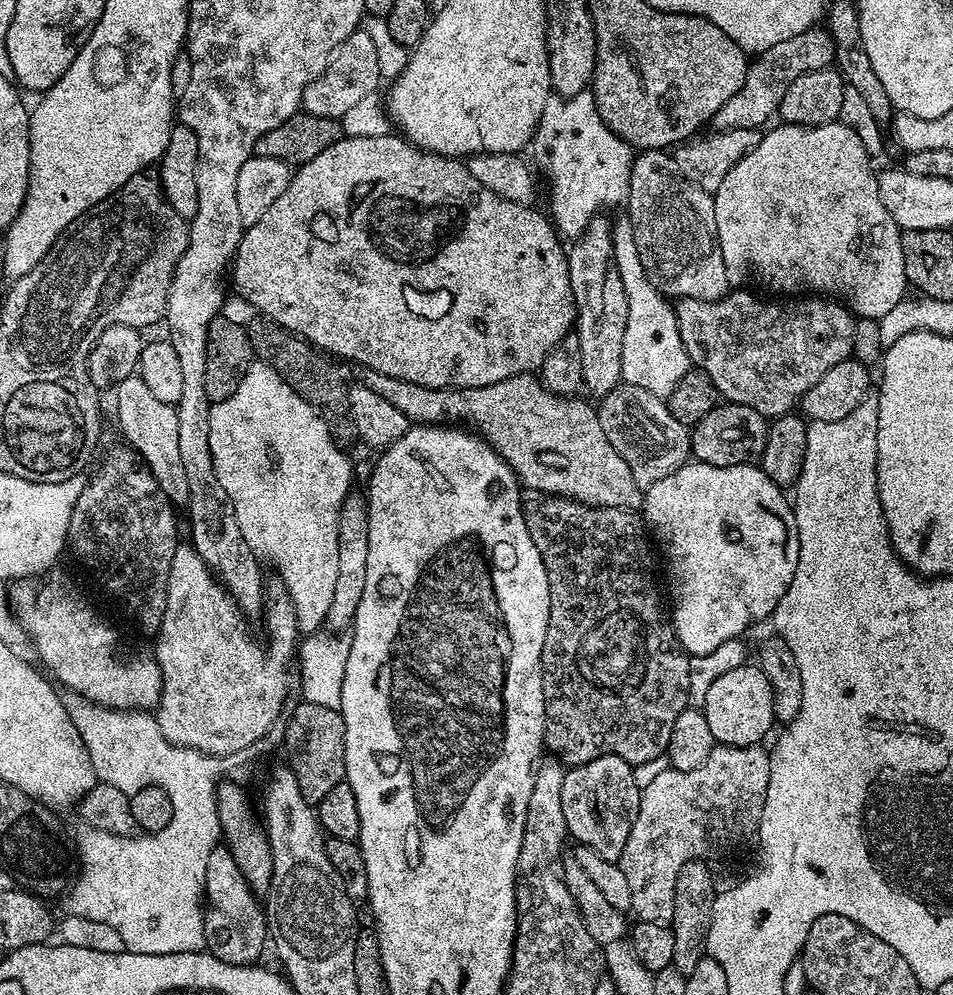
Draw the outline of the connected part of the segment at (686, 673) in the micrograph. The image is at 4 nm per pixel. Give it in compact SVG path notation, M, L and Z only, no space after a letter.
M533 488L521 491L520 505L550 582L550 622L540 663L544 671L545 749L565 766L594 762L603 756L617 756L635 766L664 756L674 721L689 703L691 666L689 657L676 645L676 632L660 601L643 519L627 508L580 504Z

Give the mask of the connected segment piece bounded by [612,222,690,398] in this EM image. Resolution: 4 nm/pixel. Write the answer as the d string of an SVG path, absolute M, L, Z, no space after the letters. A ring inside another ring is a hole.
M621 222L613 227L612 245L616 255L616 269L622 278L622 286L628 299L626 334L622 338L621 381L666 398L670 390L678 386L678 378L682 378L682 374L686 374L690 367L686 346L682 346L682 338L676 325L676 311L650 282L642 266L642 258L638 258L638 246L634 242L631 224Z

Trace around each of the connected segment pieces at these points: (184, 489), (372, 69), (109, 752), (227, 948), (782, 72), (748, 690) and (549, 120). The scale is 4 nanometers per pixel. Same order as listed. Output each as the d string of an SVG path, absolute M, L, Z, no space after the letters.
M139 374L126 377L116 385L116 420L120 423L123 443L136 451L158 482L158 486L173 502L186 502L190 498L190 486L186 483L186 473L182 467L182 457L178 451L178 414L175 407L150 394L146 382Z
M363 30L351 32L346 39L332 51L326 70L302 94L303 111L318 114L318 118L334 118L340 120L357 102L367 95L375 93L382 84L378 70L377 47L373 39Z
M72 694L66 700L66 716L74 731L82 734L82 742L86 742L86 754L90 754L90 762L94 762L94 774L99 783L129 794L149 783L148 771L158 760L158 729L151 711L108 708Z
M218 846L206 862L204 899L204 943L207 951L222 962L256 964L269 939L268 925L257 893L246 882L242 870L238 870L238 862L227 847Z
M824 26L807 28L802 34L794 34L794 38L786 38L786 42L778 42L778 46L770 46L770 50L759 53L749 63L742 90L738 90L738 94L734 94L734 98L730 98L730 102L726 102L726 106L722 106L722 110L710 118L711 127L721 132L767 125L767 120L779 113L782 98L786 90L790 90L790 82L794 82L794 78L802 78L802 74L810 70L829 67L835 58L836 47Z
M747 662L737 669L727 670L719 675L710 685L706 693L705 702L702 707L706 726L710 726L710 734L717 745L725 748L741 748L751 744L760 744L763 736L771 730L772 724L777 723L776 711L774 710L774 690L770 690L770 678L755 663Z
M591 91L566 97L549 96L530 148L536 151L537 162L552 179L550 219L561 237L582 235L607 204L623 205L627 201L634 149L602 122Z

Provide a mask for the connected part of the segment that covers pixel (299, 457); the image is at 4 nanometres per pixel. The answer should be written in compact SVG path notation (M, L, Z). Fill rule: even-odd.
M253 362L248 367L248 373L242 378L242 382L238 382L238 390L234 390L230 398L212 404L208 413L210 414L210 454L214 462L214 474L234 506L234 514L238 518L238 530L242 530L242 538L246 538L246 542L256 551L261 561L269 560L276 567L276 572L280 575L277 576L279 583L284 585L285 591L292 599L292 605L296 607L296 621L301 633L311 634L323 629L330 610L330 601L334 598L334 586L338 584L338 514L342 510L342 502L350 495L351 488L348 487L352 484L352 464L344 457L347 456L345 449L336 445L326 422L316 408L306 403L299 392L295 392L267 362Z

